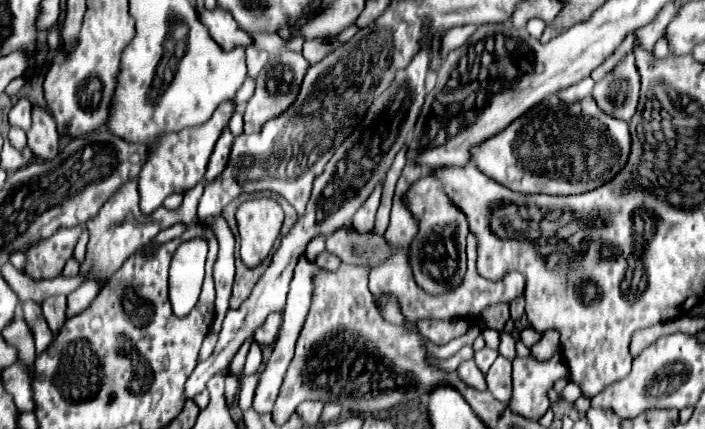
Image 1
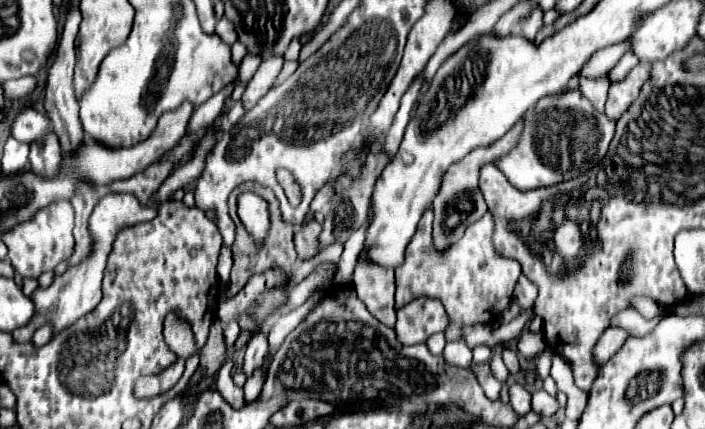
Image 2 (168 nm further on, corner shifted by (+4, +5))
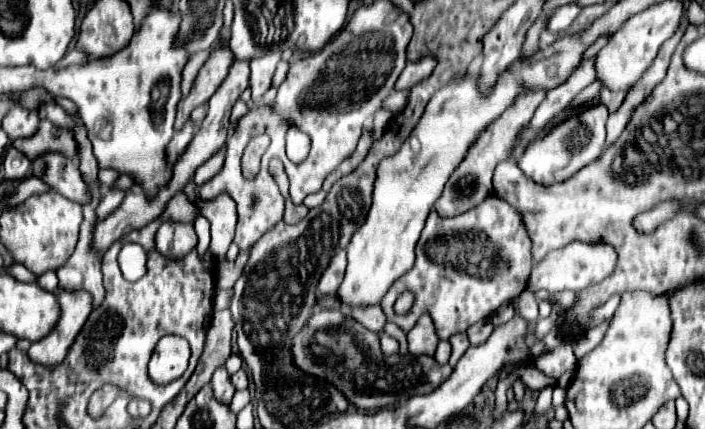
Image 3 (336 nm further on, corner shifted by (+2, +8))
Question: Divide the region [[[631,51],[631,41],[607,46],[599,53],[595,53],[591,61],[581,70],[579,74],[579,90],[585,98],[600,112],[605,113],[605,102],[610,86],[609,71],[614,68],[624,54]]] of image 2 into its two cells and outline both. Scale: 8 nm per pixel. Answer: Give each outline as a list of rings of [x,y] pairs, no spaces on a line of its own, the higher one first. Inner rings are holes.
[[[629,39],[599,50],[599,53],[595,53],[591,61],[588,61],[587,65],[581,70],[579,77],[596,78],[609,73],[618,61],[624,57],[624,54],[629,51],[631,51],[631,41]]]
[[[609,73],[596,78],[579,79],[579,90],[600,112],[605,113],[605,102],[610,86]]]

